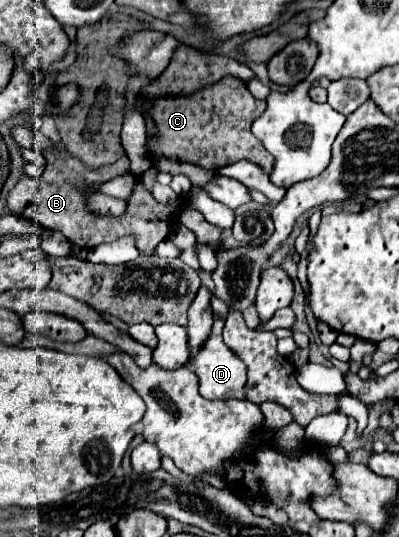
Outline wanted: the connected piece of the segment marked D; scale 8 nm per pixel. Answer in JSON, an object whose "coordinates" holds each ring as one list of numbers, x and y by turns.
{"coordinates":[[215,316,210,337,198,347,198,351,194,355,196,375,200,379,200,391,202,391,202,397,208,397,208,399,228,399,228,397,244,399,242,387,246,383,246,365,242,363,242,359,238,355,234,355,234,351,230,351,224,345,224,341,222,341,223,327,224,321]]}

